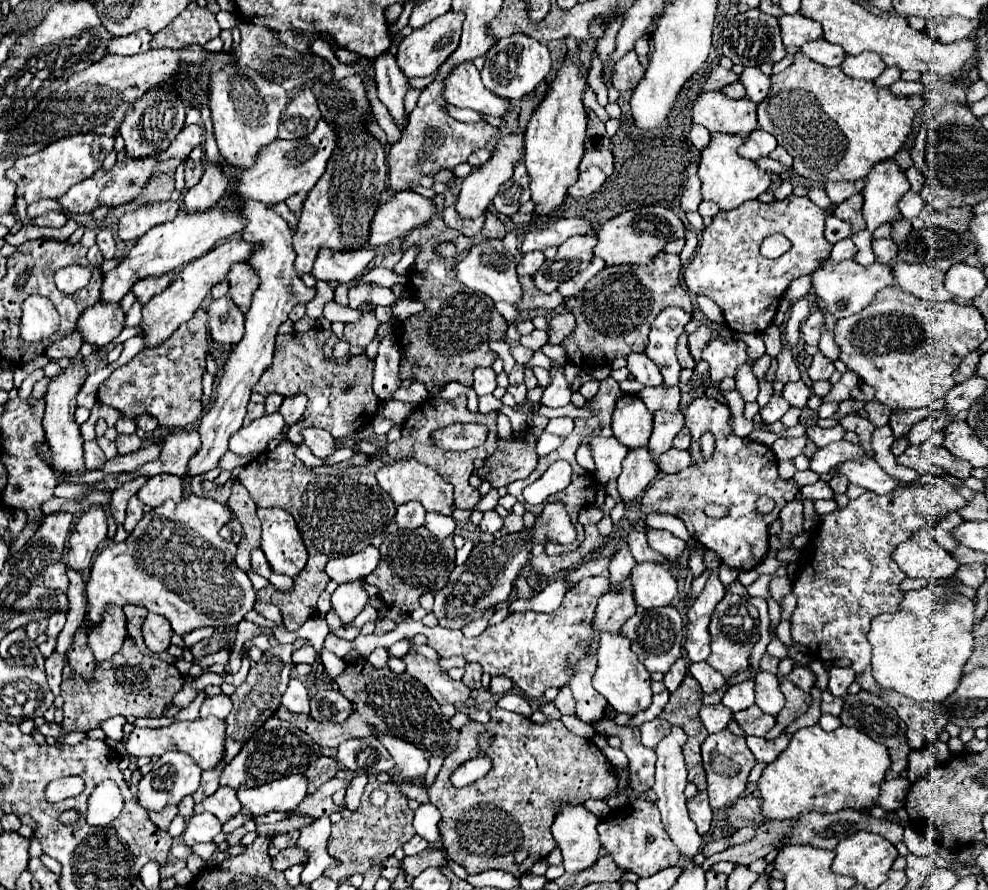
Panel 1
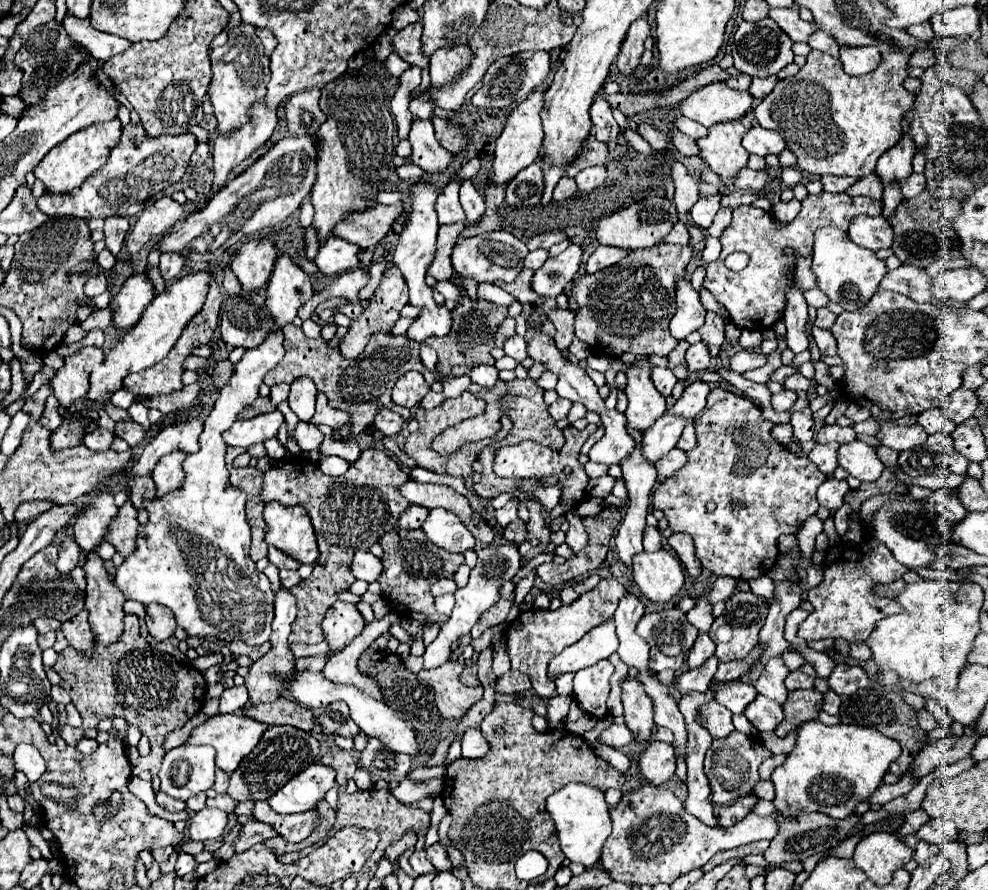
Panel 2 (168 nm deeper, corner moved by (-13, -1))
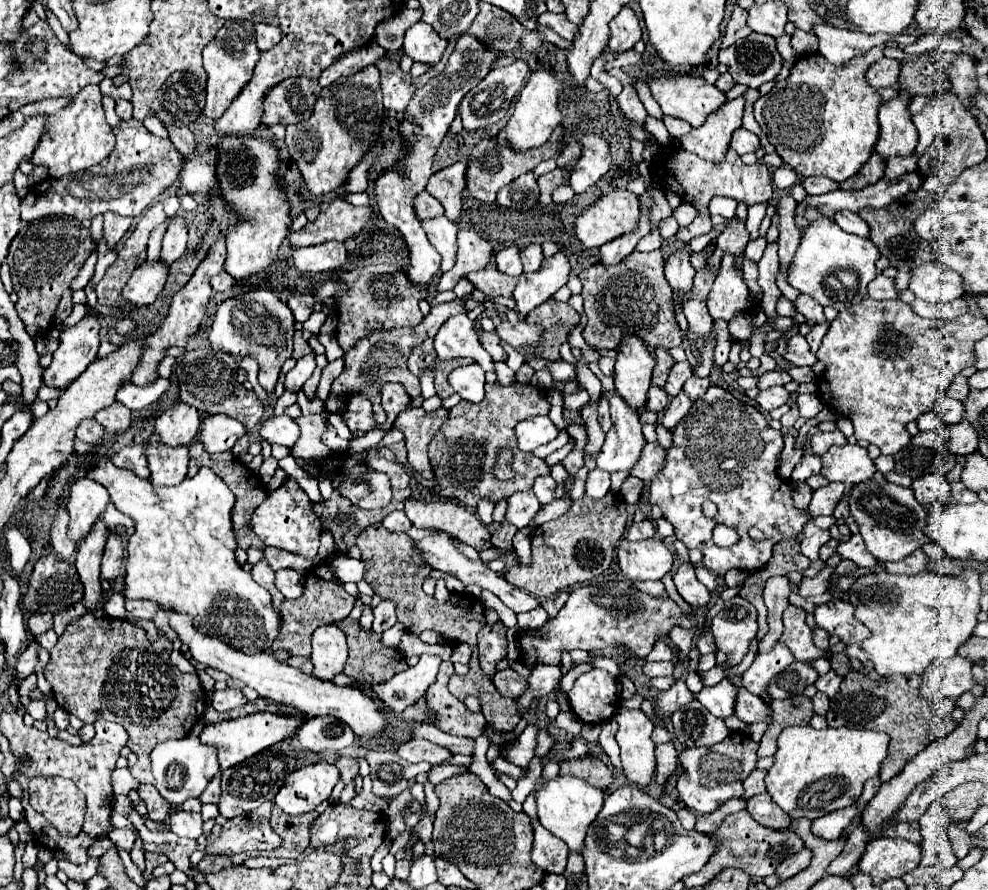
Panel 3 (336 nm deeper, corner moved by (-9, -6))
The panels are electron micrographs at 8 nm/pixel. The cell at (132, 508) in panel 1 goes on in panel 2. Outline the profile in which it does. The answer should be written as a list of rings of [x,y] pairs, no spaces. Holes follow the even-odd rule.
[[[136,477],[130,481],[130,501],[138,511],[144,511],[146,503],[156,501],[156,489],[152,477]]]

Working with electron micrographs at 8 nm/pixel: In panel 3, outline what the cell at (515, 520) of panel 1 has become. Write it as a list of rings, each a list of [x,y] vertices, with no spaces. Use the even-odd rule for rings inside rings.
[[[502,522],[502,524],[492,532],[492,544],[494,544],[496,548],[508,550],[508,548],[512,546],[512,538],[514,538],[516,532],[518,532],[516,526],[512,526],[510,522]]]

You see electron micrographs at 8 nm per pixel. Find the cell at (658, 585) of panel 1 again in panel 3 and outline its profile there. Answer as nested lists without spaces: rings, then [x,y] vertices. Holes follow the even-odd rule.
[[[660,538],[650,540],[620,540],[618,564],[630,580],[662,580],[672,568],[672,552]]]

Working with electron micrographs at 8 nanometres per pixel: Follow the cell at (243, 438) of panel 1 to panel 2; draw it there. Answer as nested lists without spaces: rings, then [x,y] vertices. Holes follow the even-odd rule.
[[[280,411],[258,415],[256,419],[236,421],[228,431],[224,431],[224,441],[230,447],[248,449],[254,443],[264,443],[266,439],[276,439],[280,425],[284,423],[284,415]]]

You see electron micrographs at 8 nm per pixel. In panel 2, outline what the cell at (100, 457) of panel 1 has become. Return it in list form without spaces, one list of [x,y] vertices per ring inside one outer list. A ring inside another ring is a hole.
[[[96,429],[94,433],[84,437],[84,445],[92,451],[108,451],[112,447],[112,439],[114,435],[106,429]]]

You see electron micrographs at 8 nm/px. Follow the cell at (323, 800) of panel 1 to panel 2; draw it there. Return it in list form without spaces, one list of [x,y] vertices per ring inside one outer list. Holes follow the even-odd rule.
[[[264,801],[256,803],[252,815],[262,823],[272,825],[278,831],[278,835],[282,835],[284,839],[296,843],[306,839],[320,825],[320,813],[316,809],[310,809],[306,813],[296,813],[296,815],[278,815],[272,813],[272,809],[264,805]]]

